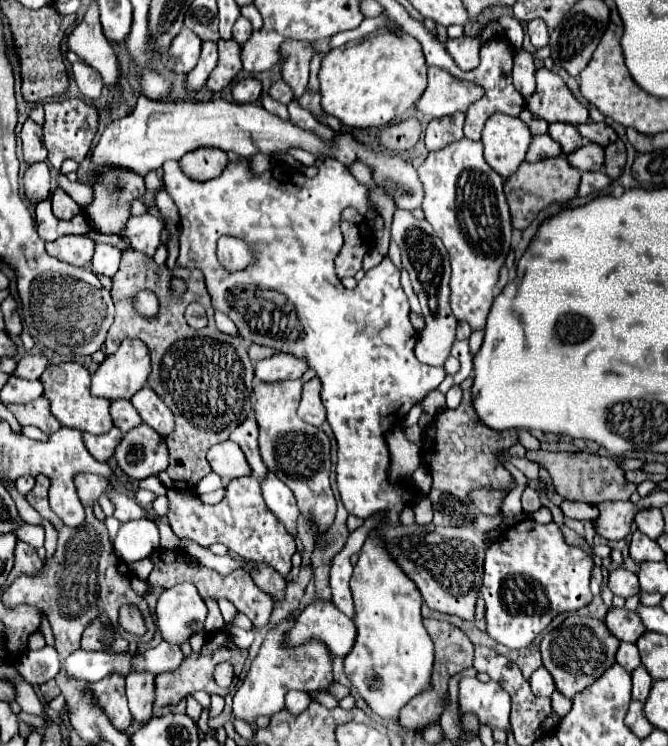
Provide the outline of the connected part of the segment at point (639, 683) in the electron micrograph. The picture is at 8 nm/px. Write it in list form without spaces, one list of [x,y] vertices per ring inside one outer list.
[[[643,666],[635,668],[631,672],[633,676],[633,700],[639,700],[639,702],[645,702],[647,696],[649,696],[649,690],[651,690],[651,676],[647,674],[647,670]]]

